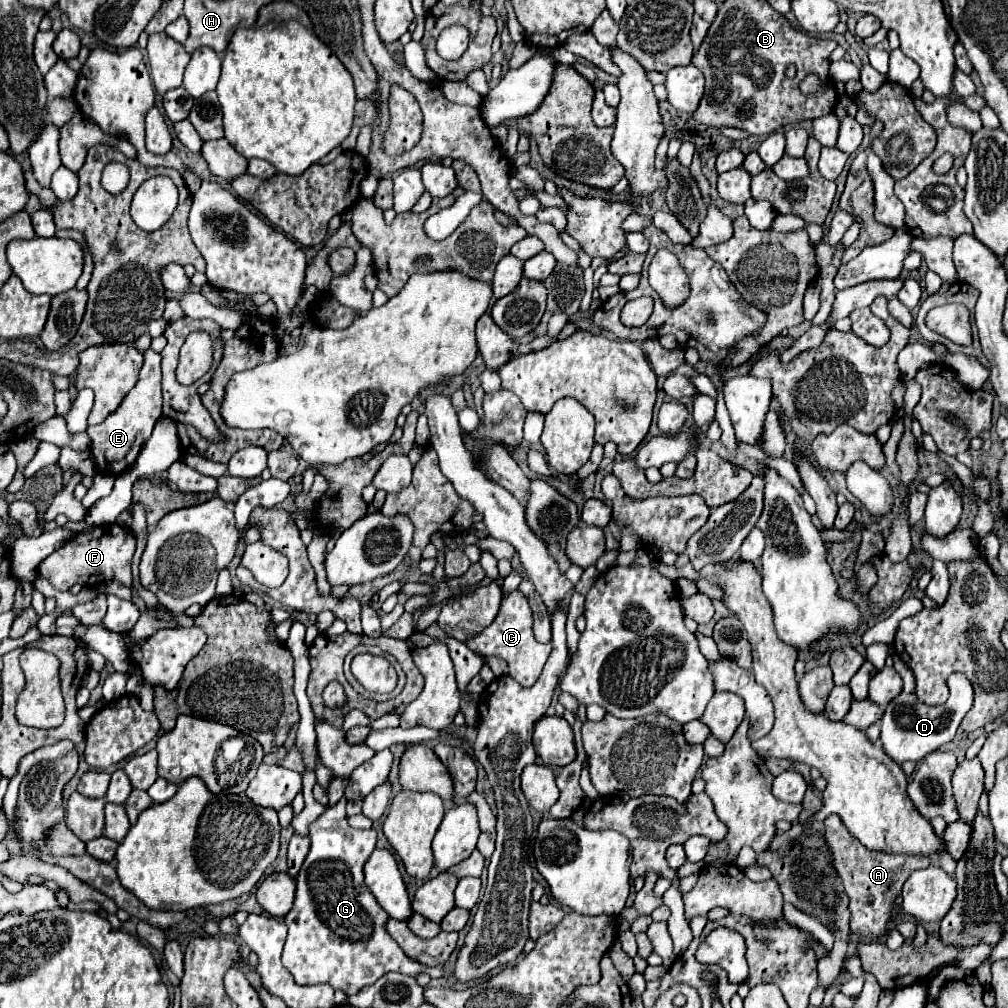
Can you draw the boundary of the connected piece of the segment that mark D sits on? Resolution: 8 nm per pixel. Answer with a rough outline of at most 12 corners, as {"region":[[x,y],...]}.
{"region":[[894,655],[904,689],[882,717],[880,741],[900,765],[954,739],[972,685],[954,673],[948,701],[918,703],[912,671]]}

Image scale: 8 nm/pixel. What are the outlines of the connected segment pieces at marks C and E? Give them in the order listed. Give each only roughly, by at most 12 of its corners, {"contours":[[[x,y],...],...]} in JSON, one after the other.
{"contours":[[[522,591],[504,595],[496,619],[466,647],[500,657],[510,677],[530,687],[550,645],[532,633]],[[160,355],[136,387],[88,427],[98,471],[130,469],[162,417]]]}

